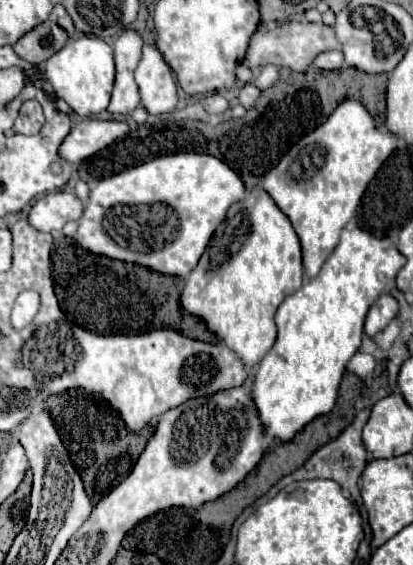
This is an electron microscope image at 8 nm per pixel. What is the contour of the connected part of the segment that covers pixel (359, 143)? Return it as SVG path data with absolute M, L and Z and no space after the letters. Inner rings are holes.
M345 100L325 124L303 136L265 176L263 190L291 220L299 236L307 278L321 272L321 264L327 260L329 252L333 252L345 228L361 228L353 221L361 196L395 148L397 136L379 130L373 116L359 100Z

